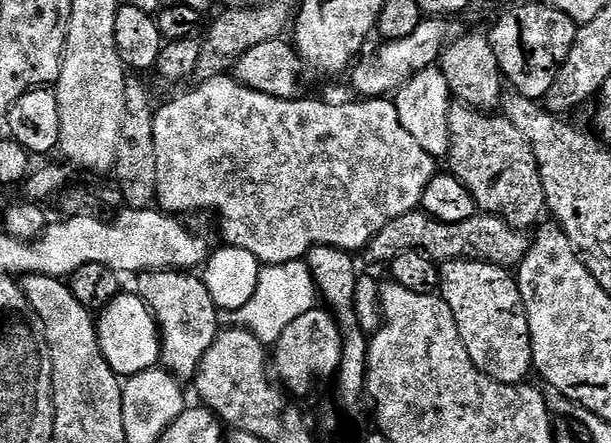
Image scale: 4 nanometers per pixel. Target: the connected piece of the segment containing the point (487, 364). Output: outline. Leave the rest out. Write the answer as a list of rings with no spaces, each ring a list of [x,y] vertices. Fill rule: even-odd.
[[[447,261],[440,266],[441,283],[439,296],[451,307],[455,323],[459,323],[459,335],[471,363],[491,379],[504,385],[519,385],[526,380],[528,373],[534,372],[533,352],[529,338],[527,311],[523,307],[521,292],[517,286],[516,276],[508,268],[493,265],[489,261]]]

